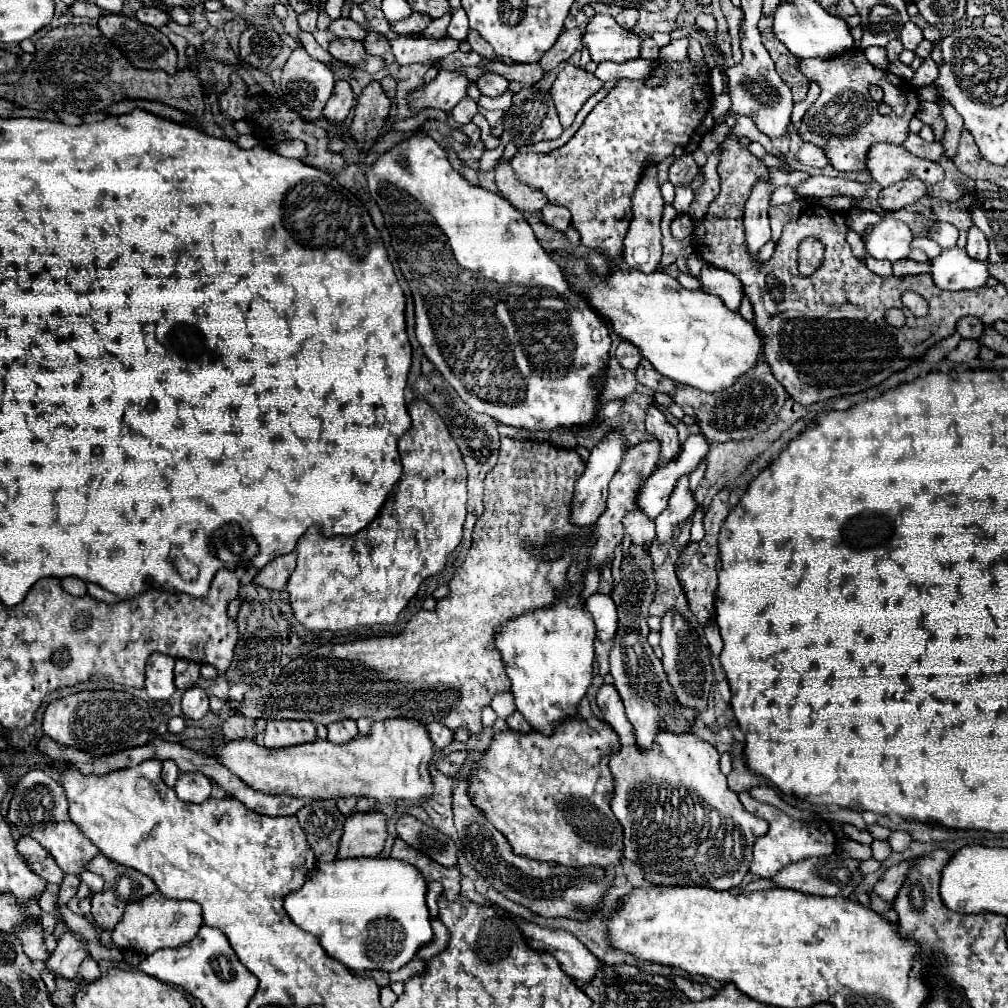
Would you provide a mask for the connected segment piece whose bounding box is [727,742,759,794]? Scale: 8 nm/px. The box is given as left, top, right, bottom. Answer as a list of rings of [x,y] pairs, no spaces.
[[[739,742],[733,744],[731,748],[731,756],[733,756],[733,770],[731,774],[727,776],[727,782],[729,782],[729,788],[733,792],[745,792],[745,790],[751,790],[755,786],[759,786],[759,778],[755,774],[751,774],[745,766],[745,760],[743,760],[743,746]]]

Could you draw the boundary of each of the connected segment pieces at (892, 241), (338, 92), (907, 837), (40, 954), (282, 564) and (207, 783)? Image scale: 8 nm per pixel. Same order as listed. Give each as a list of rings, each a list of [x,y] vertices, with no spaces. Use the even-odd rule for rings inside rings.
[[[885,216],[865,238],[867,252],[877,260],[901,260],[909,254],[913,234],[909,226],[893,216]]]
[[[337,80],[335,82],[335,90],[323,110],[323,116],[329,120],[329,122],[343,122],[345,116],[349,114],[351,106],[353,106],[353,90],[351,90],[351,84],[345,82],[345,80]]]
[[[891,832],[891,836],[889,836],[889,844],[891,844],[891,848],[893,848],[893,852],[903,852],[909,844],[911,844],[911,834],[909,832]]]
[[[31,926],[25,930],[17,930],[21,942],[23,942],[23,950],[25,954],[33,960],[33,962],[45,962],[47,960],[47,952],[43,948],[43,936],[41,936],[41,926]]]
[[[295,552],[275,558],[273,562],[269,562],[269,566],[259,570],[259,574],[253,578],[253,584],[263,586],[267,590],[283,590],[287,586],[291,572],[295,570],[295,558],[297,558]],[[289,568],[291,568],[291,572],[289,572]]]
[[[201,772],[179,774],[175,792],[185,802],[205,802],[211,796],[211,780]]]

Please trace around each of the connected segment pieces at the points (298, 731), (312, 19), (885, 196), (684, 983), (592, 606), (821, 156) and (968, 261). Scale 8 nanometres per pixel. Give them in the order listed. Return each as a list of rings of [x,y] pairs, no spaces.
[[[281,720],[281,722],[267,722],[265,734],[259,744],[263,744],[269,750],[277,750],[277,748],[289,748],[313,740],[317,740],[313,722]]]
[[[305,12],[299,16],[299,26],[305,32],[313,32],[315,30],[315,22],[317,22],[317,12]]]
[[[907,178],[907,180],[901,180],[899,184],[895,186],[889,186],[889,188],[883,188],[879,192],[879,204],[883,206],[883,210],[889,214],[889,212],[895,212],[895,210],[901,210],[909,204],[915,204],[919,198],[923,198],[927,194],[927,188],[921,180],[917,178]]]
[[[673,976],[673,982],[675,986],[693,1002],[699,1002],[699,1000],[707,1000],[707,998],[713,998],[717,994],[717,990],[709,984],[697,984],[693,980],[687,980],[687,978],[679,978],[679,976]]]
[[[595,592],[587,598],[585,610],[593,616],[593,622],[597,626],[597,638],[603,642],[611,640],[617,632],[617,608],[613,598],[609,594]]]
[[[803,144],[797,158],[807,164],[807,166],[815,166],[815,168],[825,168],[829,164],[829,158],[825,158],[825,152],[821,152],[821,148],[813,146],[813,144]]]
[[[949,248],[931,260],[931,274],[937,286],[943,290],[975,290],[987,284],[987,262],[969,258],[965,250]]]

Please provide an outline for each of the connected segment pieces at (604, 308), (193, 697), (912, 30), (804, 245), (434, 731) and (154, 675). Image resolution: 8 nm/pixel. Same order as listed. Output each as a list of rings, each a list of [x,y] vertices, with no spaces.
[[[571,262],[565,274],[571,288],[585,296],[589,304],[613,324],[613,330],[619,334],[619,338],[635,344],[641,350],[641,356],[647,358],[659,374],[671,378],[677,384],[693,386],[703,392],[725,390],[733,386],[741,374],[753,370],[753,366],[763,356],[765,338],[761,338],[753,322],[745,320],[739,312],[729,310],[719,296],[705,290],[687,290],[665,272],[643,274],[639,270],[621,272],[615,268],[607,278],[597,278],[589,274],[585,262]]]
[[[199,686],[187,688],[183,692],[183,698],[181,698],[181,708],[183,708],[183,714],[187,718],[193,718],[193,720],[203,718],[209,712],[207,692],[203,688],[199,688]]]
[[[907,22],[901,30],[901,42],[907,50],[915,50],[919,46],[919,42],[923,40],[923,32],[919,26],[915,26],[913,22]]]
[[[807,238],[799,246],[799,272],[809,276],[815,272],[815,268],[821,262],[823,254],[823,244],[817,238]]]
[[[431,722],[427,726],[427,730],[429,730],[429,736],[431,736],[431,740],[433,740],[433,744],[435,744],[437,750],[443,750],[445,746],[451,744],[453,730],[449,730],[447,726],[441,726],[441,722]]]
[[[151,654],[147,660],[147,678],[145,678],[145,690],[149,698],[167,702],[175,692],[175,674],[173,674],[175,658],[167,654]]]

